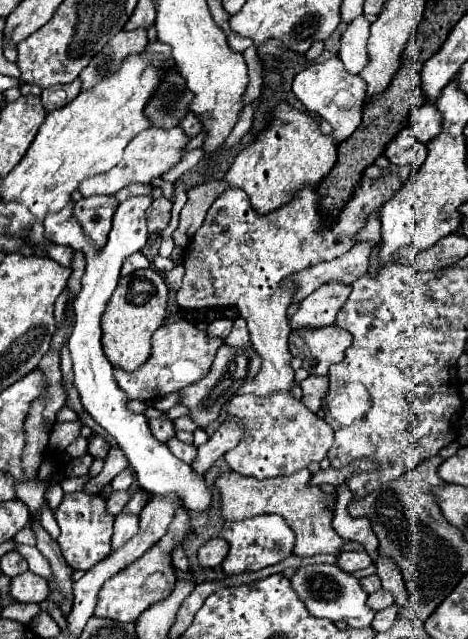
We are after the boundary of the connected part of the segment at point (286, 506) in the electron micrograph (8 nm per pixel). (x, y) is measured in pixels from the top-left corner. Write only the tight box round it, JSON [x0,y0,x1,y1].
[215,469,347,557]

